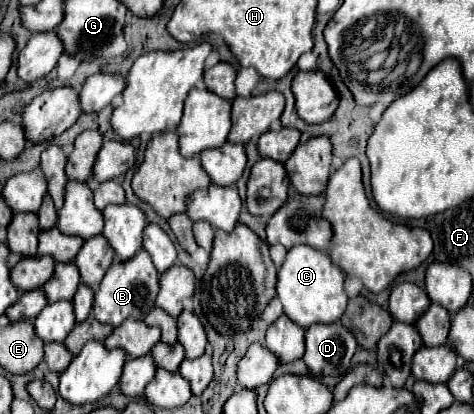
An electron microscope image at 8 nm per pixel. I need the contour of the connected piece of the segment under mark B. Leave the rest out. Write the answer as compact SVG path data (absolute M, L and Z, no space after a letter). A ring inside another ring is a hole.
M141 249L129 261L113 263L109 267L109 271L105 273L105 277L101 281L99 291L95 293L93 315L95 315L97 321L109 323L113 327L121 325L129 317L143 319L145 313L149 313L155 307L157 293L159 293L159 275L157 275L157 269L155 269L153 261L151 261L149 253L145 253L145 249Z

